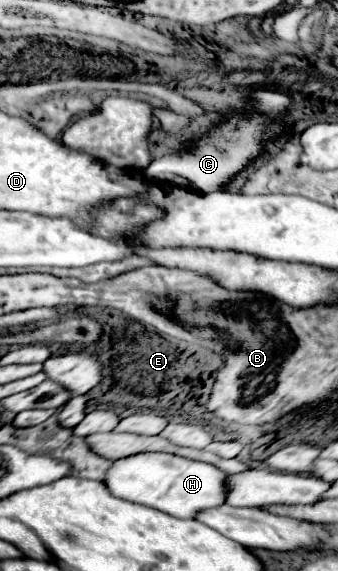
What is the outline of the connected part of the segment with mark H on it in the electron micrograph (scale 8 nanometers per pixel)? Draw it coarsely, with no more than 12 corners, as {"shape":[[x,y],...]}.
{"shape":[[171,453],[113,459],[115,497],[179,519],[223,505],[225,473]]}

